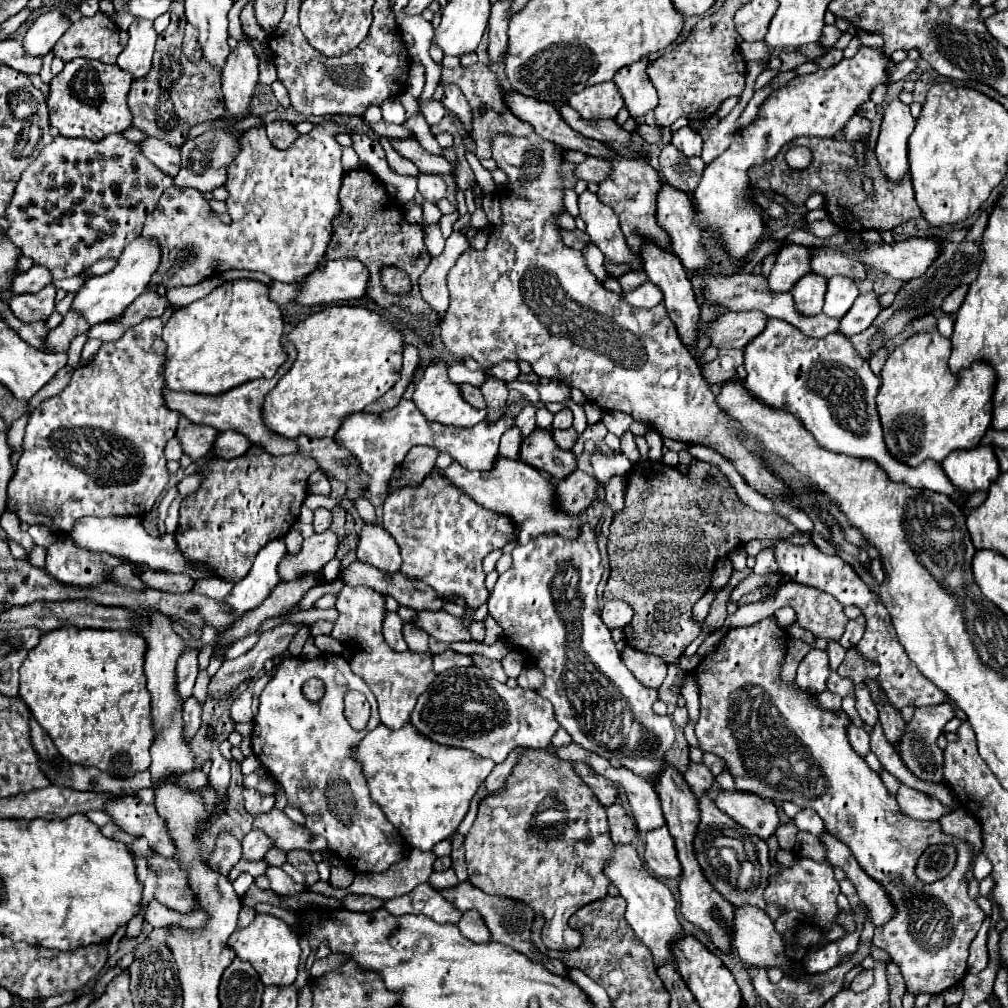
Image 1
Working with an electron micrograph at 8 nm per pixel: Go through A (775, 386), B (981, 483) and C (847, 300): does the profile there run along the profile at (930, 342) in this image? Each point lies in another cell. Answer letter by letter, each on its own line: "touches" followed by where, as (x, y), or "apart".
A: touches (884, 437)
B: touches (959, 449)
C: apart

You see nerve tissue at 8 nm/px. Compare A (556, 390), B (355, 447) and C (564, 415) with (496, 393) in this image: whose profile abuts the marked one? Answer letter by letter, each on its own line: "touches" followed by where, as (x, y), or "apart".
A: apart
B: touches (495, 420)
C: apart

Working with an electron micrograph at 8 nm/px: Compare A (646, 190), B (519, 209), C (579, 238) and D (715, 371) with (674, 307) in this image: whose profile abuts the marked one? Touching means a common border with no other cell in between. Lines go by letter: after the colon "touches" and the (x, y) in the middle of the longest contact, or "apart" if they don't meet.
A: touches (653, 243)
B: touches (675, 327)
C: apart
D: apart

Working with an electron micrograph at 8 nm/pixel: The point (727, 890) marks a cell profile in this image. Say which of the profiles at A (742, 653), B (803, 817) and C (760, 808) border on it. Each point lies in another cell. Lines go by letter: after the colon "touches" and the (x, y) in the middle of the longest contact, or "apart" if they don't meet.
A: apart
B: apart
C: touches (738, 823)

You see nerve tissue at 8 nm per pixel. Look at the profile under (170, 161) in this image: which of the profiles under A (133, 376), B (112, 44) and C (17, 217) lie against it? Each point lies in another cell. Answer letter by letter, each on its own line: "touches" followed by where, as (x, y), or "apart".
A: apart
B: apart
C: touches (151, 161)

